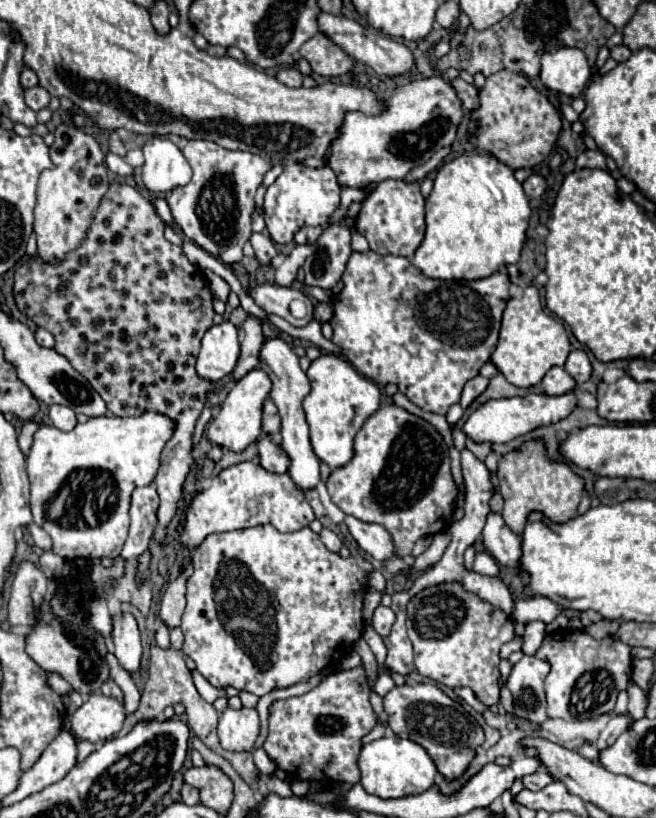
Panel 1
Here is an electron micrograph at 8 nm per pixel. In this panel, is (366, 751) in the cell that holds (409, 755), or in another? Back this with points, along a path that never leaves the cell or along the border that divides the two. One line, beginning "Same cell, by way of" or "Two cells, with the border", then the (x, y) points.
Same cell, by way of (383, 763)

